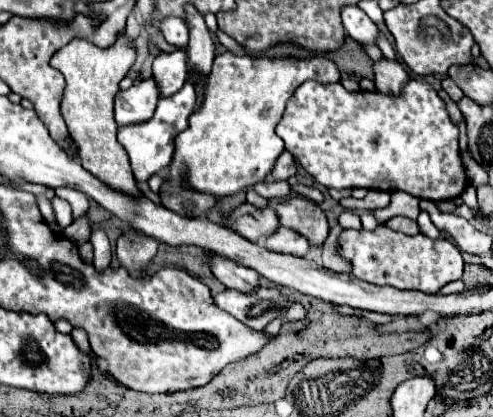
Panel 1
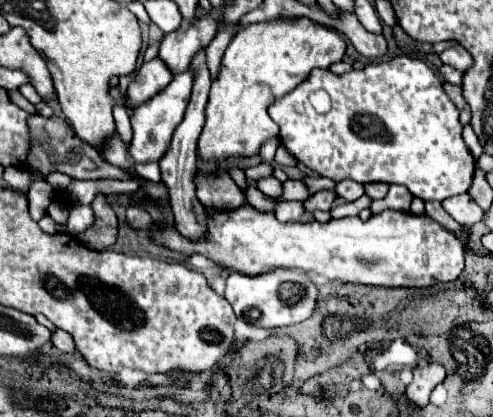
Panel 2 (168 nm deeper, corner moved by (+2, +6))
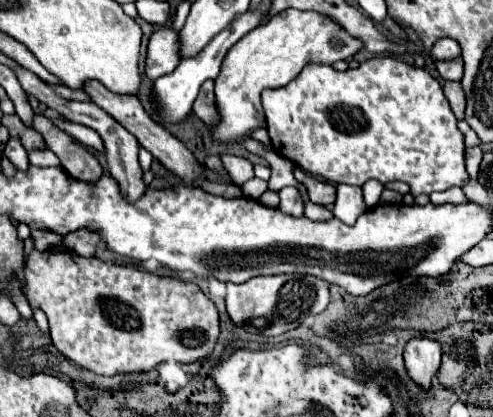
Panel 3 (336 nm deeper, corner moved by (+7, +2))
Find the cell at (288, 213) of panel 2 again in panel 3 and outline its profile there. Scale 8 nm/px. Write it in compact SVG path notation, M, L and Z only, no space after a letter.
M284 187L280 189L280 211L292 217L302 217L304 215L304 203L294 187Z

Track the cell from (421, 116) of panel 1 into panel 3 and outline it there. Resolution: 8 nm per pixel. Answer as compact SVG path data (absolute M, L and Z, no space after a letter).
M374 57L374 59L368 59L364 63L360 63L356 69L346 69L346 71L334 71L330 65L306 65L302 69L302 73L292 81L288 83L286 87L280 87L280 89L266 89L262 93L262 107L264 107L264 113L266 113L266 123L268 123L268 133L270 133L270 141L272 141L272 147L276 153L284 155L286 159L290 159L294 165L298 165L302 171L314 175L314 177L320 177L332 185L338 185L338 183L348 183L348 185L364 185L366 181L370 179L376 179L380 181L382 185L384 183L390 183L390 181L404 181L410 185L410 193L414 197L418 195L430 195L434 191L446 191L450 187L464 187L464 183L470 179L468 173L466 173L466 167L464 167L464 135L460 133L458 129L458 121L448 105L448 99L444 97L442 93L442 85L430 75L426 73L424 69L418 69L402 59L396 59L396 57Z

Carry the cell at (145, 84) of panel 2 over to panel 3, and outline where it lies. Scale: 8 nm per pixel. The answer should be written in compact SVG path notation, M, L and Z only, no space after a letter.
M162 27L156 33L152 33L148 51L146 51L146 77L150 81L156 81L162 75L172 73L176 65L180 63L178 57L178 33L170 27Z

